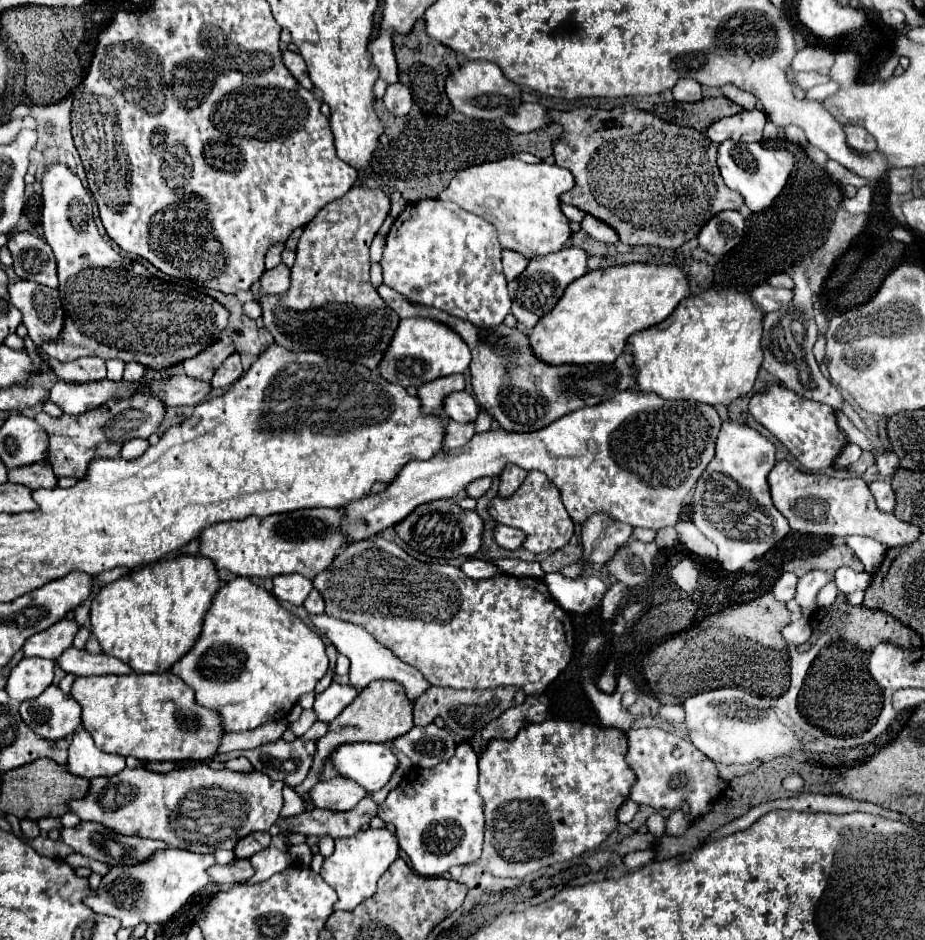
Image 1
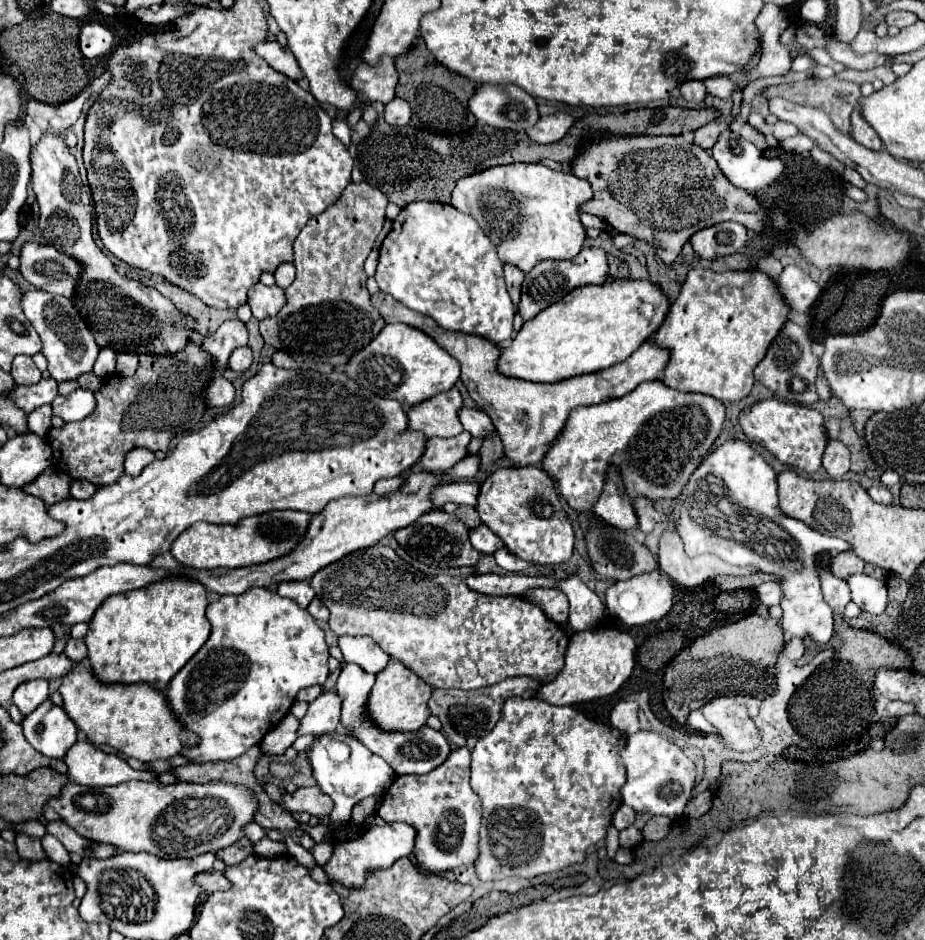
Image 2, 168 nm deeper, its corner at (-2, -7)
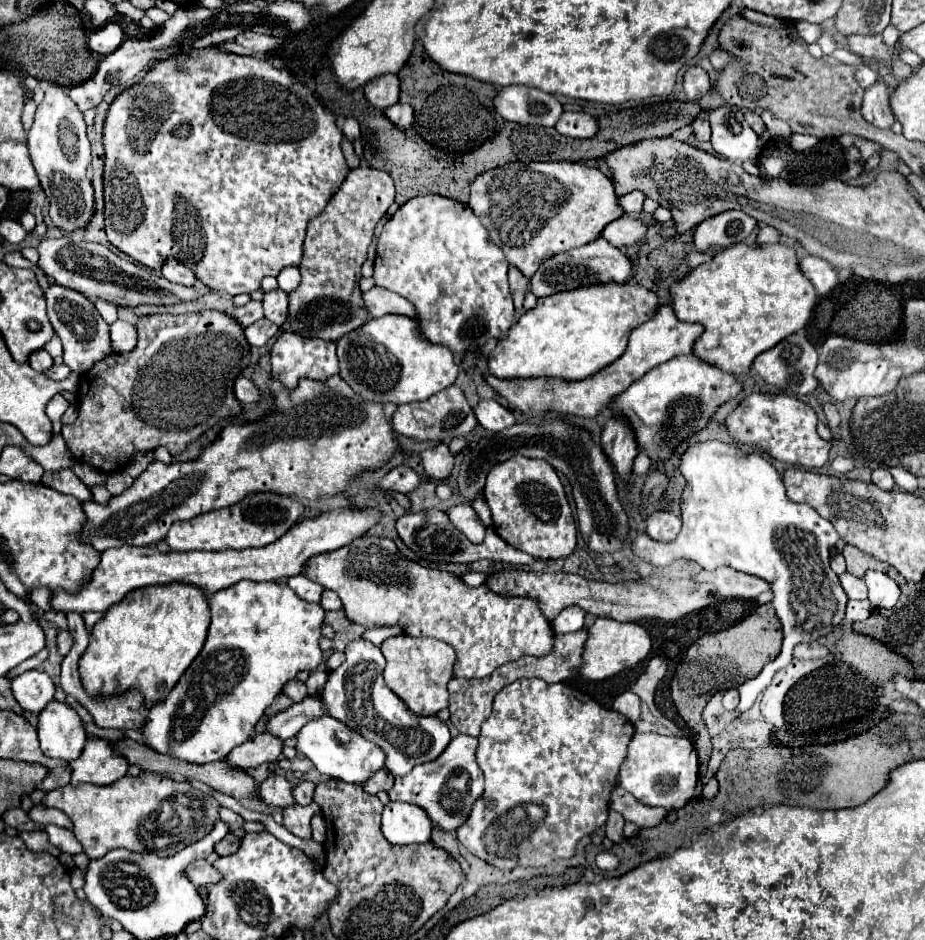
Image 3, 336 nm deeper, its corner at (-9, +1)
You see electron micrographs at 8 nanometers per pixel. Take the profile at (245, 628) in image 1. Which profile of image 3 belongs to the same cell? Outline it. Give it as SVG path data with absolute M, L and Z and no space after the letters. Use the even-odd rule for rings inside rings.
M237 582L215 592L209 598L209 608L211 624L203 650L185 670L167 700L149 708L147 720L141 728L143 744L147 748L189 764L209 764L221 760L235 746L247 742L255 724L281 692L283 684L293 680L297 672L315 670L323 662L319 638L325 610L321 604L307 604L305 600L299 600L299 596L295 596L285 582Z

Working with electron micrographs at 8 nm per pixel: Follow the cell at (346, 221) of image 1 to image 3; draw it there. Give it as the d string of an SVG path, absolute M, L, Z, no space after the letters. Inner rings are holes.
M359 166L347 174L327 208L307 226L305 254L299 264L301 284L289 294L289 326L299 336L315 336L337 340L339 336L359 328L371 316L363 308L359 280L361 264L373 240L377 222L385 216L395 200L395 186L387 172Z

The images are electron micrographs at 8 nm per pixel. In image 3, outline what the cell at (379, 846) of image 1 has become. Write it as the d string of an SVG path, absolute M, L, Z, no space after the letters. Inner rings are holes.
M389 802L383 810L383 834L391 844L415 844L431 838L433 822L423 808L407 802Z

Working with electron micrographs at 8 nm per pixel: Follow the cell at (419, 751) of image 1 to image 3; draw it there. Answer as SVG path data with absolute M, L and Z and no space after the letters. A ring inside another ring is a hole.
M357 638L345 648L345 662L337 670L329 672L329 680L319 698L329 716L383 748L387 758L385 768L395 776L403 776L409 774L413 766L435 760L447 748L451 734L447 724L437 716L413 714L407 704L399 700L399 696L395 696L383 682L383 668L385 658L381 650L369 640Z

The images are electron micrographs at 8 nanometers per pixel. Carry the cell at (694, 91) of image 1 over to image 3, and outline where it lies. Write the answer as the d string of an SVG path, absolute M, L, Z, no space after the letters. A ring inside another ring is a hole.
M693 66L685 72L683 76L683 90L685 90L685 96L695 102L699 100L701 96L705 96L709 90L711 90L711 80L709 80L709 74L701 68L701 66Z

